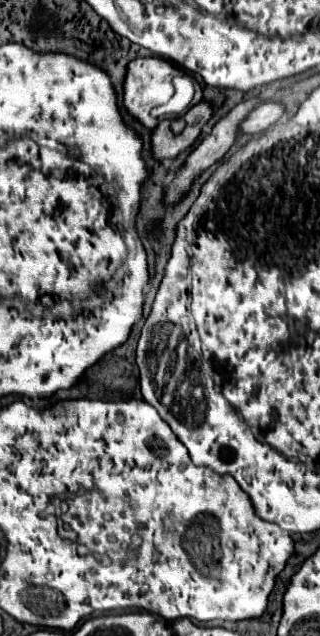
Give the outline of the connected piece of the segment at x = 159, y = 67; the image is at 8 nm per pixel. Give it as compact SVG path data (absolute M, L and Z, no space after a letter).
M145 57L145 59L133 59L129 65L127 65L127 75L125 75L125 83L123 83L123 107L125 111L135 117L143 127L147 129L153 129L159 119L153 119L149 115L149 111L157 105L163 105L169 101L169 97L173 95L173 85L171 85L171 79L179 75L179 69L163 59L163 57Z

